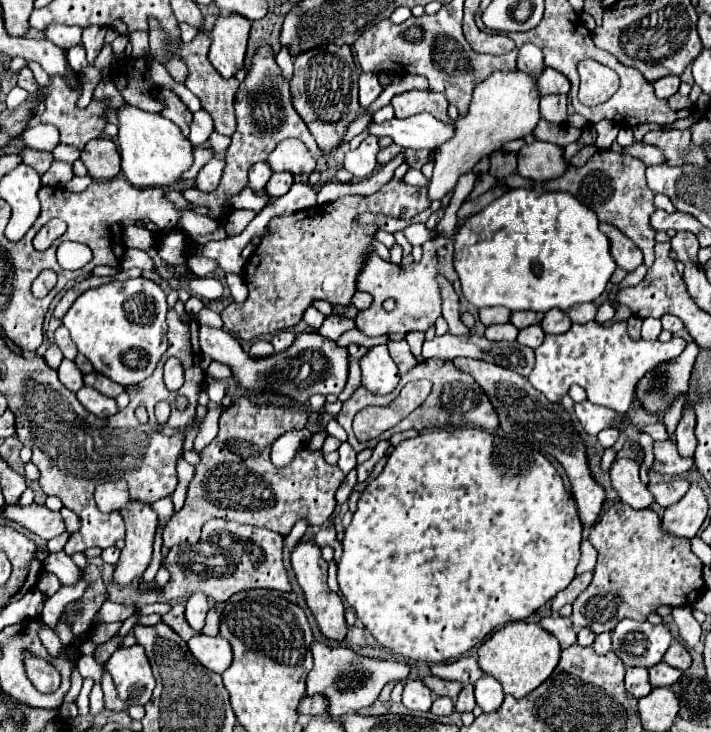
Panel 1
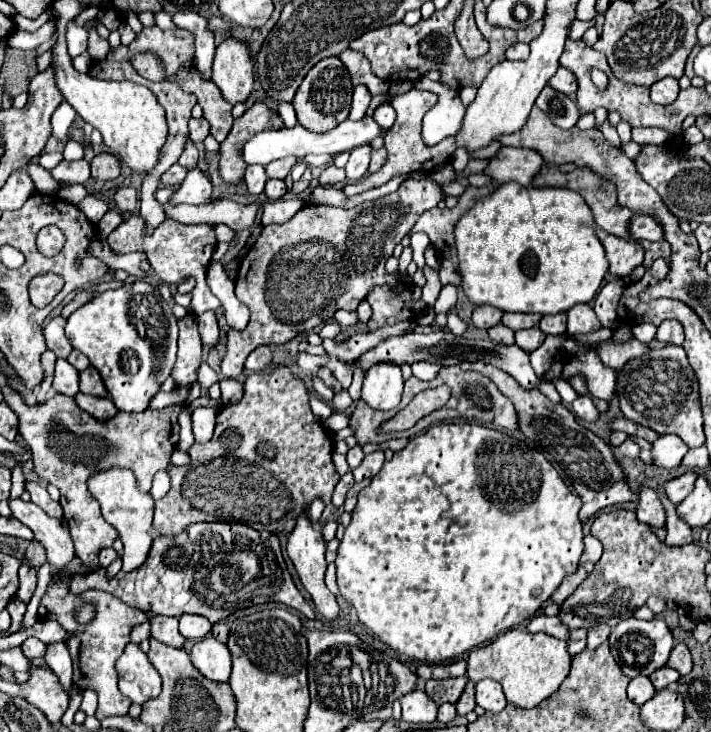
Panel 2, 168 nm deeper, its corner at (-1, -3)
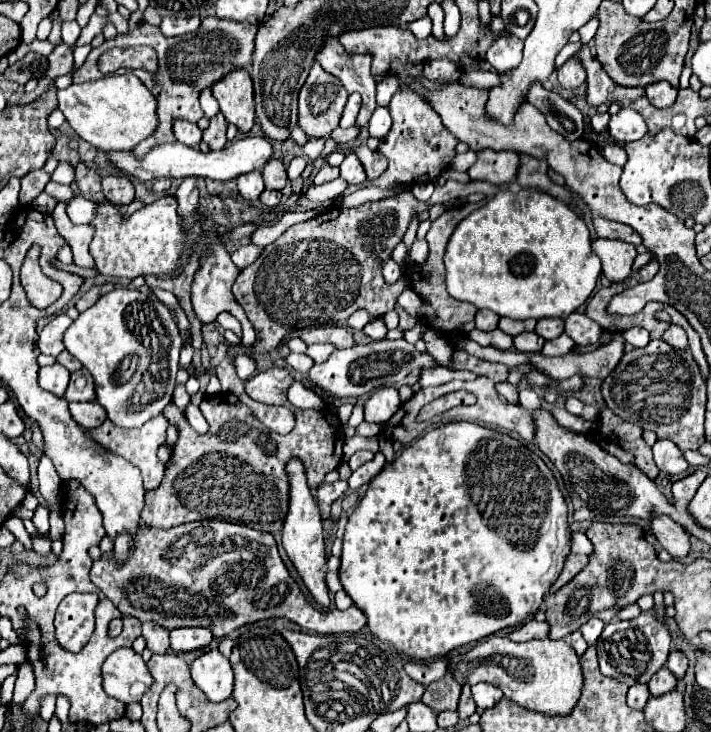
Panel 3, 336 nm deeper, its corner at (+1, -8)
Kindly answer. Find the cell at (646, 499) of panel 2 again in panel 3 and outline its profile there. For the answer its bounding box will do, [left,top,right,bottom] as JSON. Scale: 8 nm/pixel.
[651,516,691,558]

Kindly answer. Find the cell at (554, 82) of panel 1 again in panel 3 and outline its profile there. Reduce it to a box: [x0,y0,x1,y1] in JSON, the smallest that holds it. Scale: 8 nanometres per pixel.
[557,58,585,88]

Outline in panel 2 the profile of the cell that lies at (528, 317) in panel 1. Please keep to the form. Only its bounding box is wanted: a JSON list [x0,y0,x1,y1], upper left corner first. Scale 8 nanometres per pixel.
[501,313,541,331]

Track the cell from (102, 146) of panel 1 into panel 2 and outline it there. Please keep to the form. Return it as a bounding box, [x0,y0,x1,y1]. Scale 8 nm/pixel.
[91,151,121,181]

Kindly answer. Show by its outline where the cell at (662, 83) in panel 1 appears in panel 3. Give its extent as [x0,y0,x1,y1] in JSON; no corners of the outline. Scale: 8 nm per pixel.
[647,82,677,108]

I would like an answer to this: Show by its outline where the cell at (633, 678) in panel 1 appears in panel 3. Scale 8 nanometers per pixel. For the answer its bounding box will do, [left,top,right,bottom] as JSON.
[627,684,651,710]

